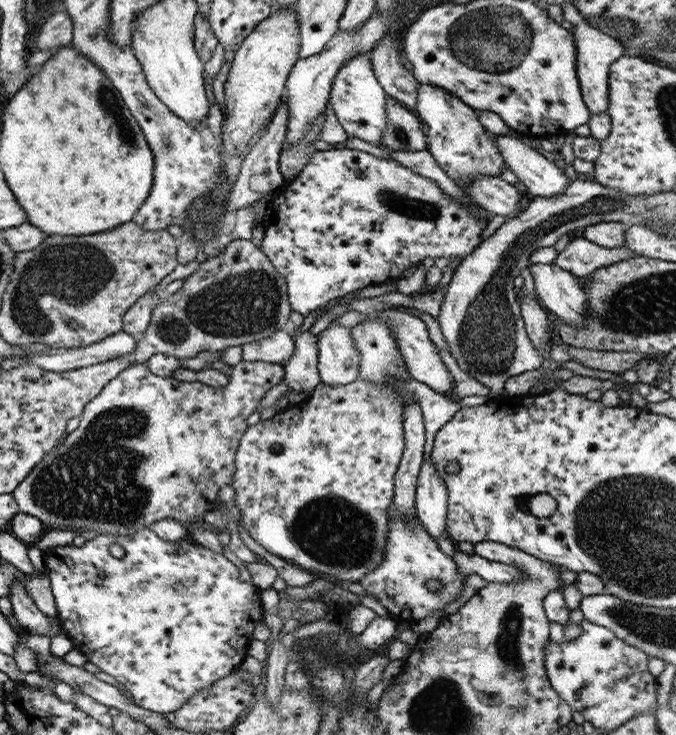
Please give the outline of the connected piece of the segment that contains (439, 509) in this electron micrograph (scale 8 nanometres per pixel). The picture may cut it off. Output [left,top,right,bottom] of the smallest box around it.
[413,456,447,540]

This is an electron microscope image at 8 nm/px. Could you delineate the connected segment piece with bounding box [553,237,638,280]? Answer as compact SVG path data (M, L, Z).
M583 237L574 238L556 254L554 262L559 268L570 272L574 277L586 279L594 270L613 264L615 261L628 259L638 254L622 246L603 248Z

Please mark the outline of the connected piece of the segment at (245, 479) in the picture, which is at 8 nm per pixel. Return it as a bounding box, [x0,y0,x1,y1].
[229,377,404,582]

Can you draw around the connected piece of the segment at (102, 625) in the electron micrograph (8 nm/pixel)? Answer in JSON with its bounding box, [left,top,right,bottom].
[43,528,262,715]

